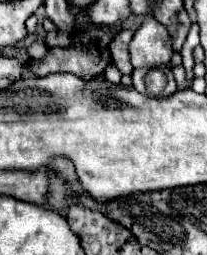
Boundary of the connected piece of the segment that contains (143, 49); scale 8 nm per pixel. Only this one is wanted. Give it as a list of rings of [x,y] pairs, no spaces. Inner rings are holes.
[[[147,17],[135,31],[129,43],[129,53],[135,69],[169,65],[169,59],[173,55],[169,33],[153,17]]]

